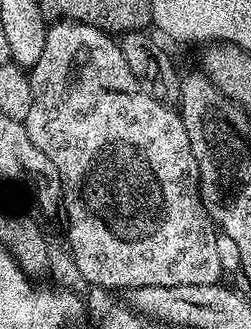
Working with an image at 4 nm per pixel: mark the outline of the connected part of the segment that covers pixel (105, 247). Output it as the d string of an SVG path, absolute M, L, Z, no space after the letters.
M76 20L55 21L46 34L46 47L42 50L42 58L38 58L38 62L30 70L30 90L34 94L34 102L30 102L30 114L26 114L23 121L26 134L30 134L34 146L38 146L38 150L42 150L42 154L46 154L46 158L50 158L50 162L54 162L58 170L62 208L66 216L68 212L66 243L71 248L78 269L88 280L89 285L97 284L100 288L131 290L142 286L206 286L221 283L221 241L218 239L218 229L208 216L208 211L204 208L200 197L198 162L194 158L194 150L190 146L186 126L175 107L158 102L153 96L146 94L138 78L130 74L130 66L126 66L126 58L122 54L119 43L109 33L89 24L79 24Z

